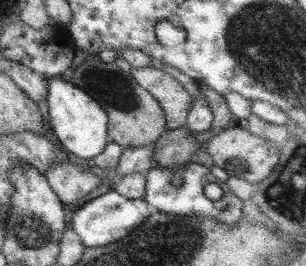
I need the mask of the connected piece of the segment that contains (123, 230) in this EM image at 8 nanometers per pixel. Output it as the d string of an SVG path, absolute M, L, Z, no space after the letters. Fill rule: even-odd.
M111 188L106 193L87 201L73 212L70 231L76 233L83 246L98 247L98 245L106 245L106 243L122 239L138 227L151 212L152 209L143 199L122 197Z

